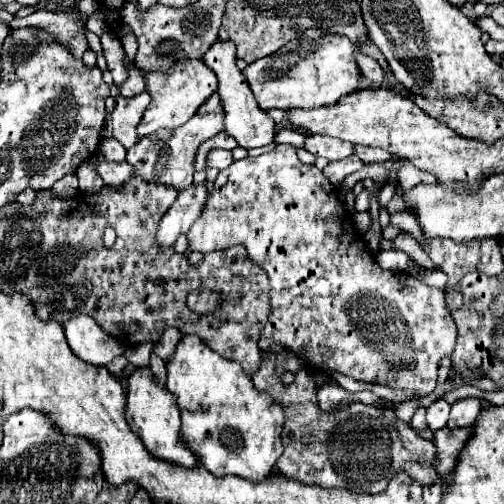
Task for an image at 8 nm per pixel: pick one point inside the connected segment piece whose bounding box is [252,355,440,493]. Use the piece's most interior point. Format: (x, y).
(358, 448)

